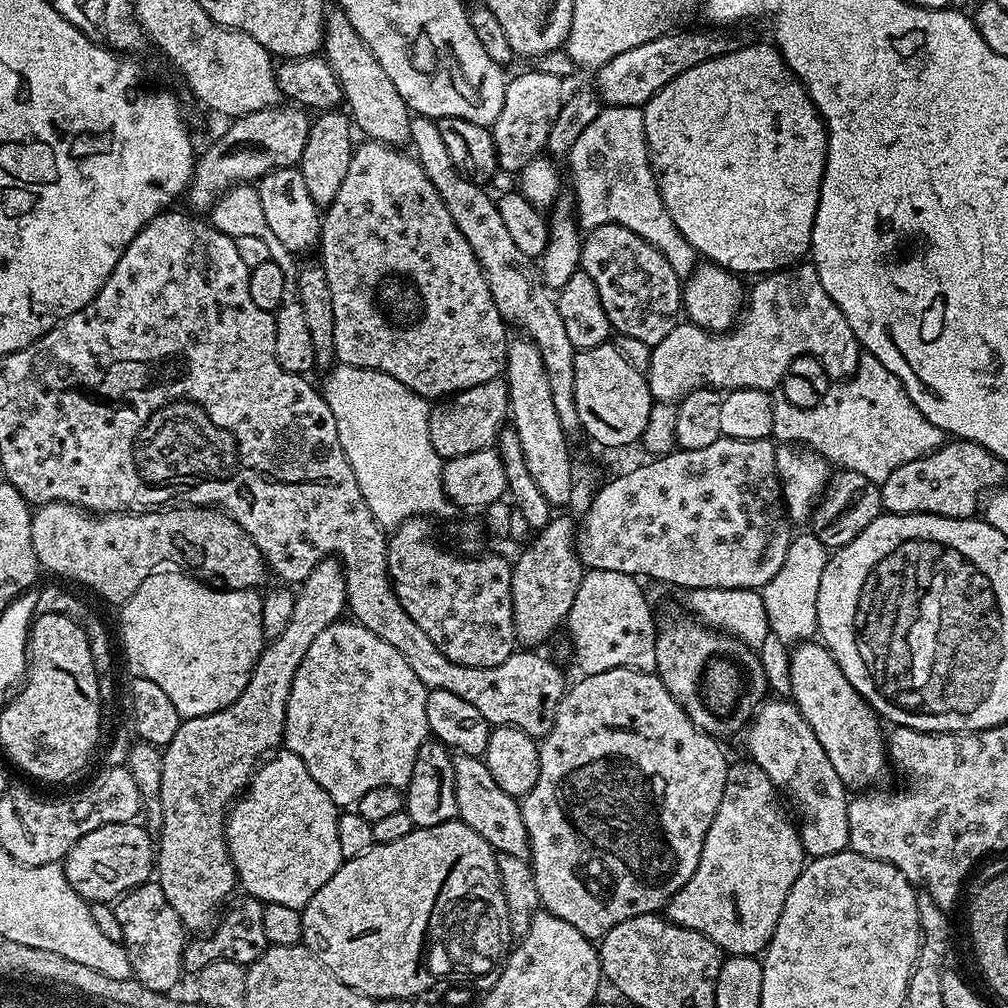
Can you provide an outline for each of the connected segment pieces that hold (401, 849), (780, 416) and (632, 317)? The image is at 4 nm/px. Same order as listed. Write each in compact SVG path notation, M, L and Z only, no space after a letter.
M459 818L450 822L442 822L433 828L413 827L412 832L406 834L406 838L397 838L395 842L375 843L370 850L366 850L358 858L344 860L340 869L330 878L330 882L326 882L326 886L322 886L322 890L318 890L318 894L314 894L314 898L310 898L310 902L306 902L306 906L300 914L302 918L302 943L305 948L309 948L331 970L334 978L338 978L346 986L358 990L363 996L371 996L373 1001L388 999L412 1000L425 995L430 981L420 980L420 963L418 962L420 936L424 936L424 920L428 920L428 911L432 909L432 900L436 900L436 892L440 891L444 876L447 876L450 870L461 873L469 873L472 869L487 871L490 869L491 863L496 860L497 855L496 849L490 846L490 842L486 842L486 838L482 838L482 834L470 830L470 826L466 826Z
M867 354L861 355L858 366L847 380L833 383L829 387L826 398L822 398L822 402L818 402L816 408L790 406L790 402L786 402L786 394L779 391L772 396L772 405L774 406L774 430L771 434L773 441L799 442L820 453L837 469L854 471L875 482L883 482L886 478L890 478L890 474L898 470L898 466L906 466L906 462L914 462L914 458L930 454L946 440L946 433L938 426L934 426L934 422L930 422L926 414L918 410L918 406L914 406L910 394L906 394L906 386L902 386L902 382L898 382L898 378L894 378L894 374L890 374L890 370L886 370L886 366L878 362L878 358Z
M603 224L591 229L583 237L580 245L580 268L598 286L598 298L602 298L602 310L606 310L606 318L613 329L621 336L638 338L650 345L662 342L670 330L682 320L682 278L666 262L666 258L646 238L634 234L634 230L626 230L626 226Z

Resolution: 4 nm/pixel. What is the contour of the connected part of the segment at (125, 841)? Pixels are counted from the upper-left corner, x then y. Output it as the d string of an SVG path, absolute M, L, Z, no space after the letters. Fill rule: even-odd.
M140 822L107 824L90 830L74 842L62 861L66 882L78 890L83 900L97 904L115 902L138 885L149 883L154 872L154 840L148 835L149 829Z

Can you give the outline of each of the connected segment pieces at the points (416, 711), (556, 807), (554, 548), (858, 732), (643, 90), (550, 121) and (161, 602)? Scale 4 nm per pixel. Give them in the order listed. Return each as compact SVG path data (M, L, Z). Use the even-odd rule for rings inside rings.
M341 618L310 642L310 650L306 650L306 658L302 658L302 666L294 674L286 706L283 747L306 762L310 778L330 794L337 809L351 809L366 790L378 790L378 786L407 789L410 774L414 774L414 758L418 758L422 742L430 736L426 722L428 693L410 662L390 642L382 642L366 626Z
M618 668L600 674L581 675L579 679L573 688L571 685L565 691L556 711L554 726L547 736L539 741L538 782L522 797L520 809L522 822L526 822L530 863L543 911L562 918L562 922L570 922L574 930L596 942L611 928L618 926L618 922L626 922L626 918L656 914L667 909L674 894L678 894L678 890L682 890L682 886L690 882L690 874L694 874L698 858L702 858L702 842L706 842L706 830L710 830L710 822L714 822L714 814L718 814L718 806L726 790L726 770L730 760L729 757L724 757L724 752L720 749L721 741L694 726L694 722L690 722L690 718L684 713L682 706L678 706L670 690L666 690L659 676L652 672Z
M564 514L553 515L549 524L527 541L524 553L512 564L514 630L520 646L540 646L536 644L546 643L559 628L561 630L586 573L574 543L577 525L574 520L572 524L570 517L560 515Z
M797 643L791 652L792 657L788 660L788 684L792 687L792 703L796 705L802 718L806 718L818 742L822 742L822 750L826 750L826 758L830 758L834 770L838 770L838 778L842 778L845 786L853 789L856 787L856 790L867 789L864 788L867 784L882 779L884 771L890 768L886 732L885 729L880 729L881 717L860 697L858 690L854 690L823 643Z
M715 27L700 28L697 32L676 32L669 30L663 36L654 38L650 42L642 42L642 46L634 46L634 50L626 50L626 54L618 54L610 58L610 62L603 64L595 73L595 91L605 105L617 108L630 106L638 108L647 104L649 98L666 82L678 78L690 66L698 66L715 56L723 56L729 51L727 31L717 30Z
M537 70L520 72L505 83L502 110L498 110L498 118L490 126L496 163L503 171L505 168L512 174L518 174L547 149L550 126L554 126L554 118L558 118L558 110L566 99L564 86L563 79Z
M157 570L138 586L138 590L119 609L120 640L124 643L124 656L135 678L150 678L174 702L181 718L189 720L214 714L246 690L250 674L264 651L263 599L259 591L251 588L213 590L202 580L180 570Z

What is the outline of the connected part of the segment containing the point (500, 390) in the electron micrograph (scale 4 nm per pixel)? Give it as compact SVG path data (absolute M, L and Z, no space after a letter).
M500 378L482 382L431 405L428 413L430 442L437 446L445 444L449 453L461 456L474 450L491 448L497 443L500 429L505 427L509 416L507 383Z

